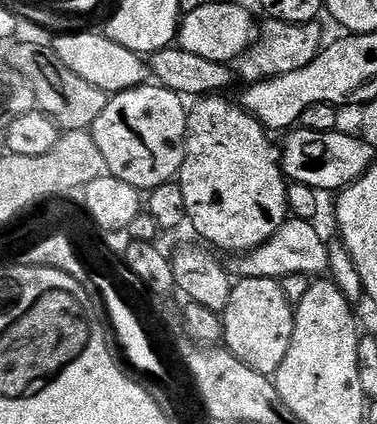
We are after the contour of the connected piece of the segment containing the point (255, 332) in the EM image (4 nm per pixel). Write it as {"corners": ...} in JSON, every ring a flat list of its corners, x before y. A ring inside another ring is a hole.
{"corners":[[244,277,235,280,233,287,234,295,228,299,228,307,220,313,225,348,236,355,236,359,248,363,252,371,273,375,278,372,280,363,284,363,292,343,295,306,290,304,288,295,284,295,281,280,272,277]]}

